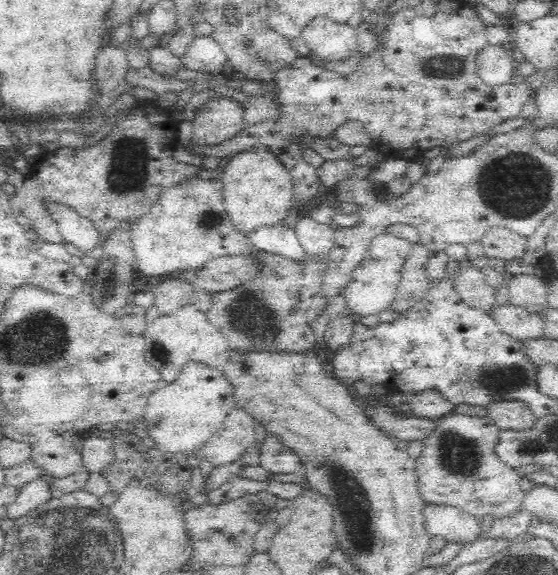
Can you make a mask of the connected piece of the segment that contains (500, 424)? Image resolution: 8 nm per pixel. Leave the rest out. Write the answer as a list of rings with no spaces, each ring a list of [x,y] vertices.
[[[501,402],[487,408],[487,416],[495,422],[499,431],[529,432],[537,426],[538,418],[522,402]]]

